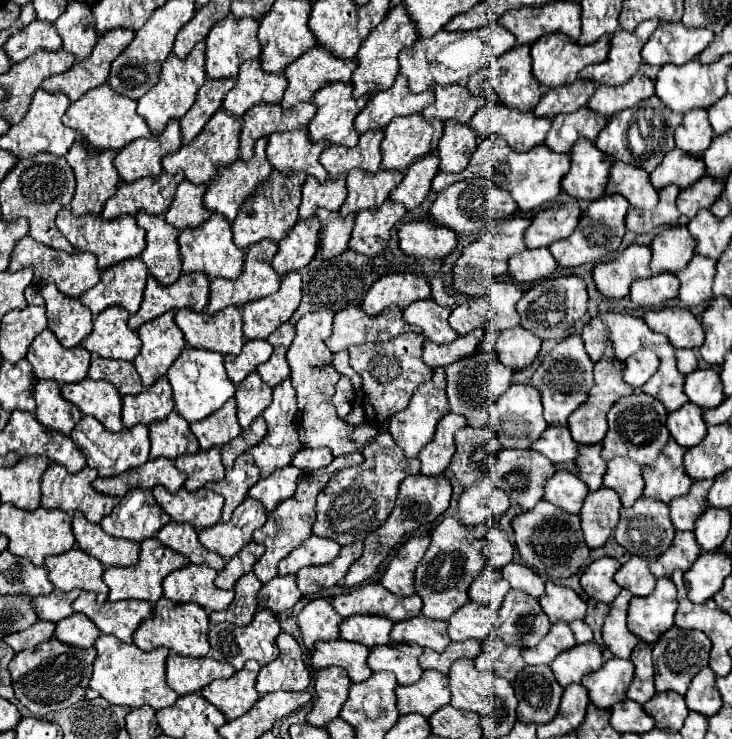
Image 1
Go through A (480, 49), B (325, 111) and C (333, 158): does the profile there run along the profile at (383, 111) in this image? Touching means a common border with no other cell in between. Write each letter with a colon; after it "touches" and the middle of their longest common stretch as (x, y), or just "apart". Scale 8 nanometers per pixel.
A: touches (408, 87)
B: touches (356, 116)
C: touches (372, 130)

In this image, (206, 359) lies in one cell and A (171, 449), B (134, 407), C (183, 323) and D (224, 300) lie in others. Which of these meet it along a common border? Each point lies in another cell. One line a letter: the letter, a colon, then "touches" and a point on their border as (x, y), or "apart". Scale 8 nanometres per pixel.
A: touches (182, 416)
B: touches (172, 391)
C: touches (205, 349)
D: apart

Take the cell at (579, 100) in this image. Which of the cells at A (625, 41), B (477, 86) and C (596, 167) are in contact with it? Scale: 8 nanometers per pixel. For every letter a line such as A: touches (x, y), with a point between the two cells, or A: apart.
A: touches (588, 80)
B: touches (538, 101)
C: apart

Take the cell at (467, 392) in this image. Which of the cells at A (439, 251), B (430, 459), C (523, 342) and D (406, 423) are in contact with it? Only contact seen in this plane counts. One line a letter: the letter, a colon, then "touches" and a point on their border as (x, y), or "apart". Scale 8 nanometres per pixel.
A: apart
B: touches (460, 414)
C: touches (504, 364)
D: touches (445, 390)

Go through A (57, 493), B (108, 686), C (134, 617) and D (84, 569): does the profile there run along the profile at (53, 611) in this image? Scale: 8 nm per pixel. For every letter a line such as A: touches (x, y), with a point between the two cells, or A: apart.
A: apart
B: apart
C: touches (74, 600)
D: touches (68, 591)

